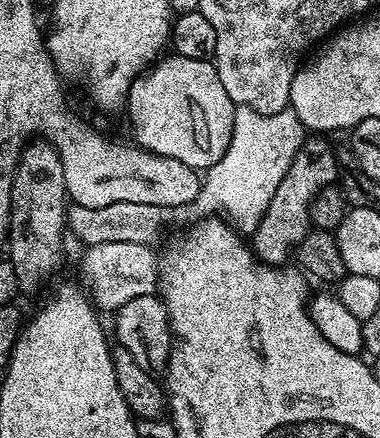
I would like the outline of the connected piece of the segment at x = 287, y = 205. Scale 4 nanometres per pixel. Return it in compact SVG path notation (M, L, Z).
M310 137L302 144L302 150L292 161L288 173L284 173L284 181L276 185L276 193L272 201L268 201L268 209L260 221L260 225L252 236L252 250L259 260L271 265L282 265L297 252L304 237L310 234L310 206L323 187L333 184L339 174L340 166L334 160L334 151L325 143L325 138Z

